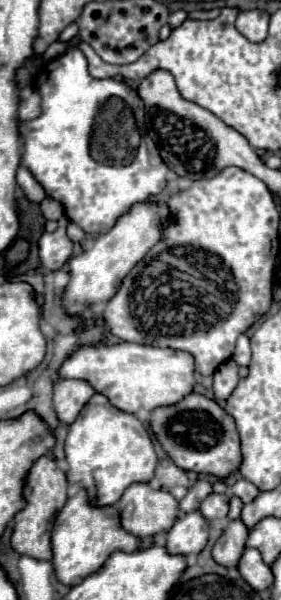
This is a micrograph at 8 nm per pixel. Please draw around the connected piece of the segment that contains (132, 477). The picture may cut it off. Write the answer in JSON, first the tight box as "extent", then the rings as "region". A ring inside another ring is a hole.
{"extent":[66,393,158,505],"region":[[[100,393],[92,395],[66,437],[66,461],[70,465],[70,483],[80,483],[90,493],[94,505],[114,505],[132,483],[148,483],[158,463],[152,439],[144,423],[132,413],[120,413],[108,405]]]}

